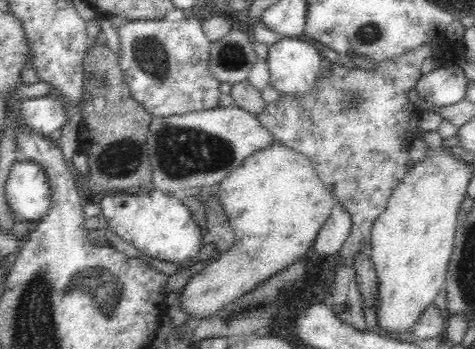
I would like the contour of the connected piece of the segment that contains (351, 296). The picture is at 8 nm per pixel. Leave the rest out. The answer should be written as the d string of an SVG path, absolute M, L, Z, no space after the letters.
M425 43L413 48L407 53L397 56L395 61L376 65L375 71L363 69L347 69L343 65L331 67L331 77L323 77L316 83L312 94L304 98L283 96L271 103L259 115L257 120L277 142L302 153L317 169L318 176L329 187L333 197L351 215L351 229L339 253L345 257L345 265L336 269L335 295L333 295L333 309L337 317L353 326L357 331L368 331L363 318L363 296L360 292L353 268L353 257L357 251L371 254L369 245L372 227L380 213L385 212L387 202L393 190L402 182L408 172L407 161L409 147L418 130L420 110L407 100L407 91L415 87L415 83L422 77L421 67L428 57L434 57L432 43Z

